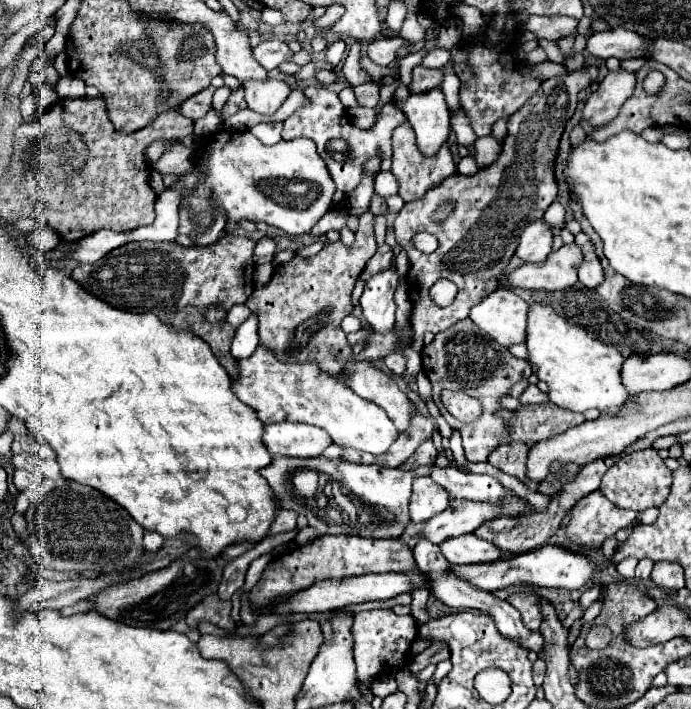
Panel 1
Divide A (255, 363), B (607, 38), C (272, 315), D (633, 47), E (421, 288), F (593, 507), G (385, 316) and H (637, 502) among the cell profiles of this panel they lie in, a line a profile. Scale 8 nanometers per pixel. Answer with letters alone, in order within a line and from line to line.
A
B D
C
E
F
G
H

